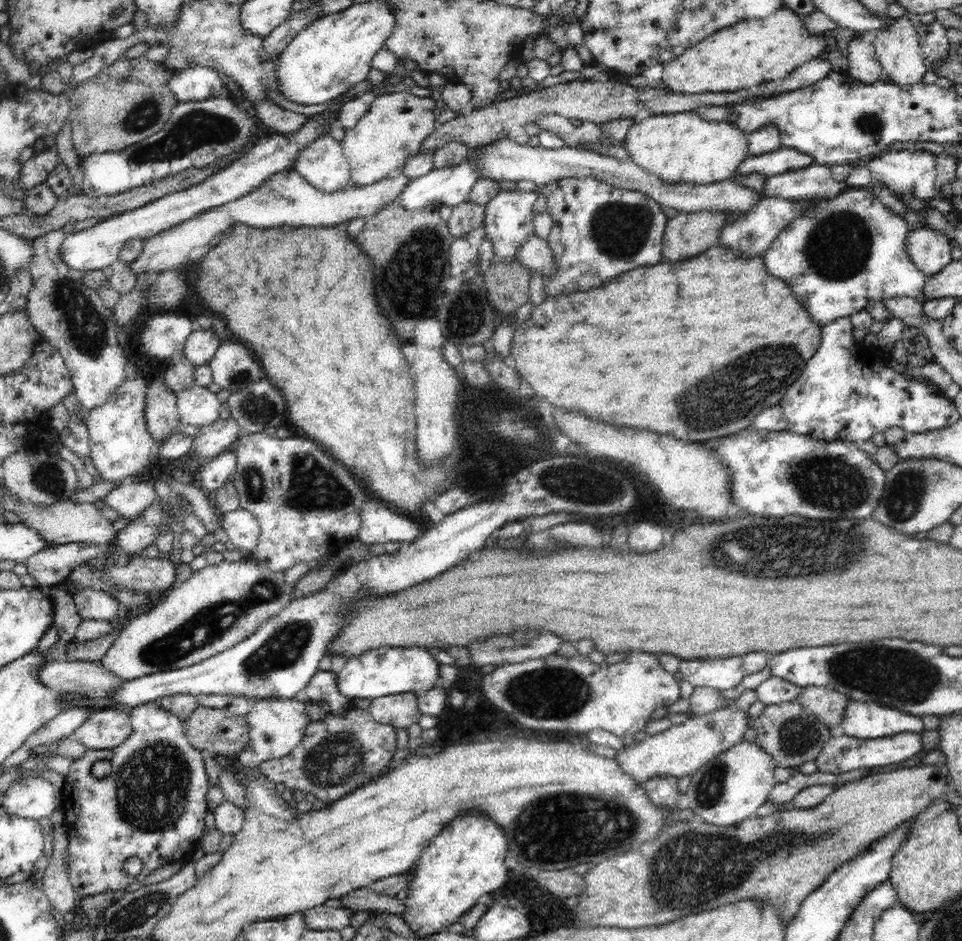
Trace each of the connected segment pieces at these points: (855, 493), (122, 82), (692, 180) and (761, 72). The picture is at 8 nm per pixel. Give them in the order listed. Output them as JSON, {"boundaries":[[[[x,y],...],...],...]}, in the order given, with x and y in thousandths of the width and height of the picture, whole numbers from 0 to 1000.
{"boundaries":[[[[771,456],[755,463],[741,479],[760,497],[760,530],[764,538],[786,548],[813,550],[819,546],[846,550],[846,553],[900,552],[911,542],[920,520],[921,501],[909,491],[894,473],[886,469],[860,470],[842,463],[788,456]]],[[[149,58],[134,63],[127,61],[106,72],[100,81],[76,94],[75,100],[72,100],[75,109],[73,126],[76,155],[81,163],[83,176],[85,176],[85,170],[98,163],[129,159],[170,136],[180,115],[186,109],[183,101],[179,100],[175,92],[179,79],[181,74],[176,73],[169,66],[156,65]]],[[[721,117],[703,121],[674,123],[666,129],[660,129],[653,137],[647,155],[657,171],[670,182],[680,185],[693,196],[746,196],[765,187],[765,179],[778,168],[778,146],[765,133],[759,130],[735,129],[727,124]]],[[[819,9],[807,12],[796,21],[778,21],[759,30],[742,34],[722,50],[715,51],[707,60],[688,67],[690,94],[712,101],[727,101],[731,98],[761,98],[784,92],[784,89],[817,83],[830,70],[846,63],[852,55],[846,52],[845,36],[837,30],[832,17]]]]}

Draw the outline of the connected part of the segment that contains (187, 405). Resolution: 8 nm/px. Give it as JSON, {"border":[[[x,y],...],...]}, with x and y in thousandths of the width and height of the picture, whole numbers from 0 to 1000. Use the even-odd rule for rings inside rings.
{"border":[[[202,408],[184,417],[184,436],[186,448],[200,453],[212,453],[220,451],[229,442],[231,427],[215,411]]]}

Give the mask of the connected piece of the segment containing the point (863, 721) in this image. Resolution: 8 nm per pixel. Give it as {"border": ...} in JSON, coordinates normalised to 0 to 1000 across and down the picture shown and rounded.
{"border":[[[883,744],[872,778],[894,785],[917,784],[935,778],[960,776],[958,763],[914,747]]]}

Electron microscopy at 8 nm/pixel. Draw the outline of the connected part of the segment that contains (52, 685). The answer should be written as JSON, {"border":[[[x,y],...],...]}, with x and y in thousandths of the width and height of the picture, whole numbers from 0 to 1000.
{"border":[[[57,702],[38,712],[41,727],[50,732],[64,735],[81,735],[90,742],[109,742],[130,727],[110,713],[104,702],[77,704]]]}

